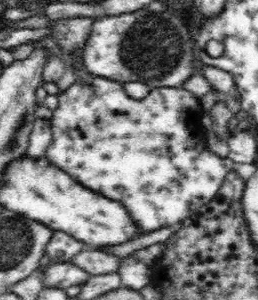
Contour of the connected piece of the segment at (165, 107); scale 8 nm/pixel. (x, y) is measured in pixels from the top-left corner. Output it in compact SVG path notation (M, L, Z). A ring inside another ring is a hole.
M72 18L58 20L57 22L49 23L49 27L52 27L54 31L54 41L58 43L60 48L65 54L73 54L77 61L73 63L74 69L76 69L76 83L65 91L59 91L57 93L58 97L58 107L52 111L52 118L49 119L52 129L52 142L51 145L46 149L46 160L49 165L54 165L59 169L62 169L65 173L68 173L77 183L83 185L83 187L89 188L91 191L101 194L107 199L118 201L125 206L127 212L130 214L132 221L137 224L137 228L141 230L141 233L149 233L150 231L157 231L158 229L174 226L177 227L181 223L192 217L197 213L201 205L211 201L215 194L221 189L227 173L232 170L232 161L229 157L223 158L219 157L217 154L213 153L211 150L207 149L205 145L204 129L203 129L203 119L202 115L205 113L201 106L199 98L197 98L194 93L179 88L153 88L147 97L143 97L141 101L133 97L129 97L125 90L123 90L123 84L118 82L113 82L107 78L93 76L93 74L85 70L85 66L82 65L82 49L84 48L86 39L90 36L90 31L93 25L93 18Z

